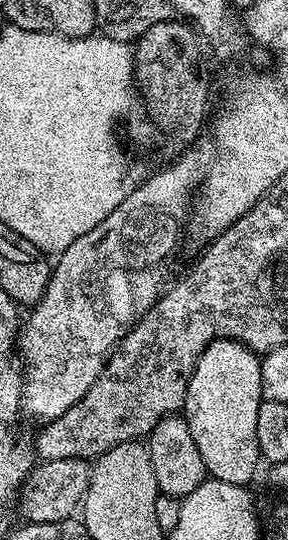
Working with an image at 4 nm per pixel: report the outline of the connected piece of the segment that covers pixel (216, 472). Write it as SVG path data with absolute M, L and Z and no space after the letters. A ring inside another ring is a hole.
M218 338L204 348L195 371L191 373L181 414L187 420L189 432L193 432L193 444L197 444L197 452L201 452L201 460L205 460L205 468L210 477L238 486L250 483L250 478L261 463L257 444L257 412L264 400L261 392L261 358L256 351L232 338Z

